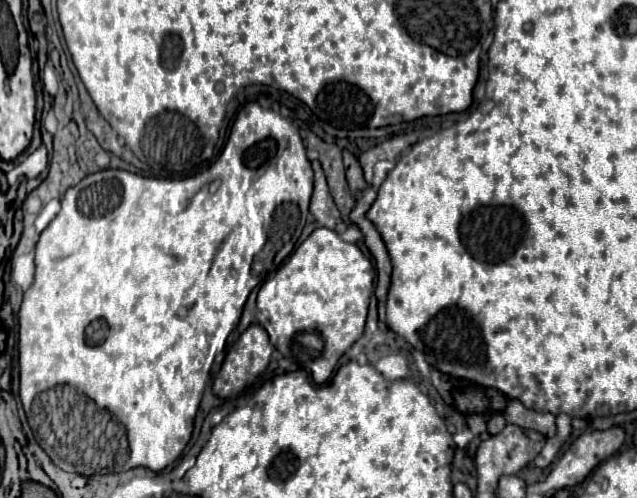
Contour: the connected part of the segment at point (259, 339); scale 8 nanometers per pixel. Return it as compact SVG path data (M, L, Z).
M250 325L226 352L220 373L214 379L214 393L230 399L242 393L270 363L274 347L260 325Z

